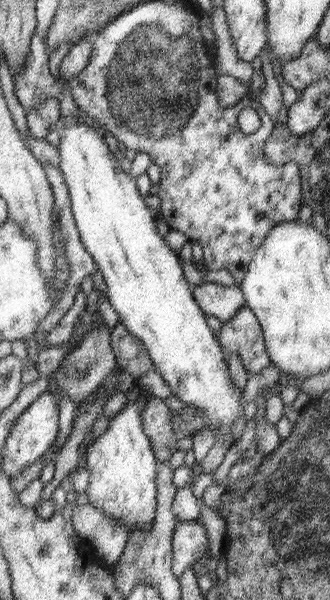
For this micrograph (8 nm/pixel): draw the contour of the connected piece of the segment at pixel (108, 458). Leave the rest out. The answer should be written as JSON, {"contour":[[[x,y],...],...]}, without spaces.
{"contour":[[[140,400],[126,404],[112,420],[110,429],[98,436],[86,453],[86,466],[92,472],[86,492],[89,502],[112,516],[116,522],[128,526],[130,531],[136,528],[152,530],[158,510],[160,462],[152,440],[144,430],[144,406]]]}

